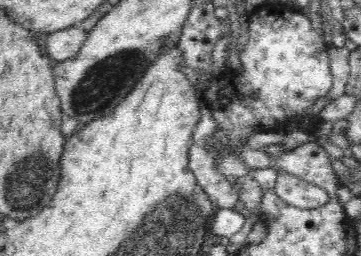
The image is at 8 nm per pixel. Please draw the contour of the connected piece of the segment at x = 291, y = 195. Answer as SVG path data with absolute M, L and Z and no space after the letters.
M280 172L274 191L288 205L299 209L315 209L328 203L328 195L299 177Z

